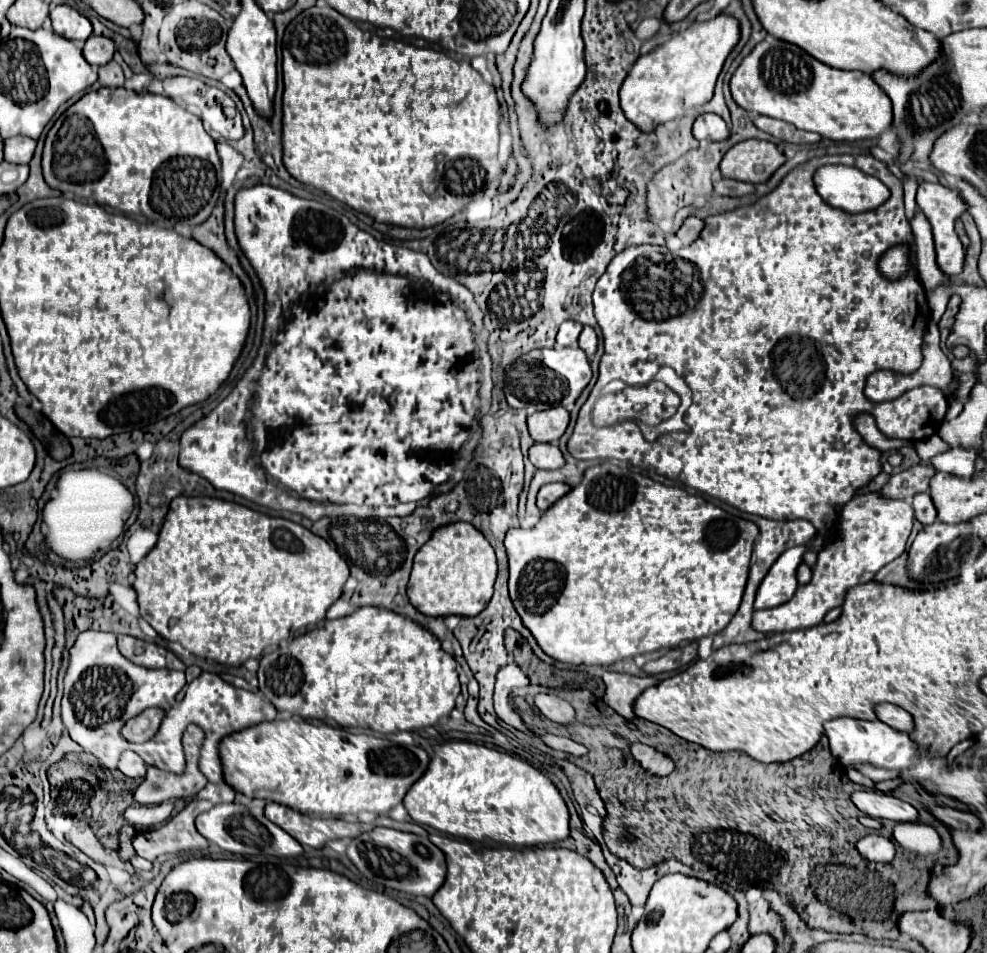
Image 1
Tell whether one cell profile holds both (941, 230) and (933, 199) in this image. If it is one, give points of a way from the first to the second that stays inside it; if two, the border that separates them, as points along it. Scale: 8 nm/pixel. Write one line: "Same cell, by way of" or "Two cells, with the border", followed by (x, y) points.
Same cell, by way of (933, 214)

